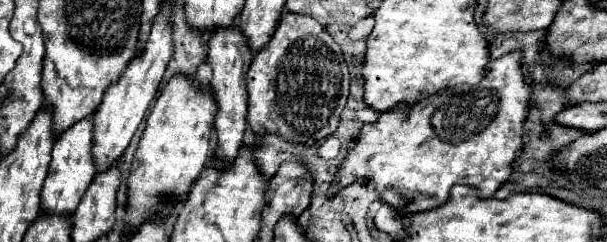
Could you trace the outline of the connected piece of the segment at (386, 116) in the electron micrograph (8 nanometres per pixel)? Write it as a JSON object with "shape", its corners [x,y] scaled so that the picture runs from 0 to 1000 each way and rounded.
{"shape":[[[842,211],[809,252],[802,351],[789,343],[783,360],[756,351],[730,368],[680,434],[654,434],[651,450],[628,467],[618,508],[608,508],[595,533],[588,591],[565,665],[552,740],[552,773],[542,789],[542,806],[588,740],[608,740],[624,789],[624,814],[651,855],[661,888],[680,888],[727,855],[730,831],[740,822],[743,773],[756,756],[786,773],[792,814],[812,814],[815,789],[842,731],[842,674],[852,657],[865,591],[862,508],[875,450],[875,351],[865,343],[858,236],[858,211]]]}

